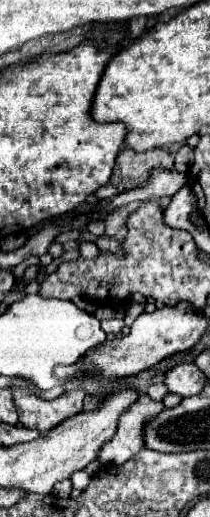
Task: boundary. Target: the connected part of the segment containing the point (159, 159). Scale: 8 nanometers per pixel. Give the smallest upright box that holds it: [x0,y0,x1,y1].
[95,147,173,199]

